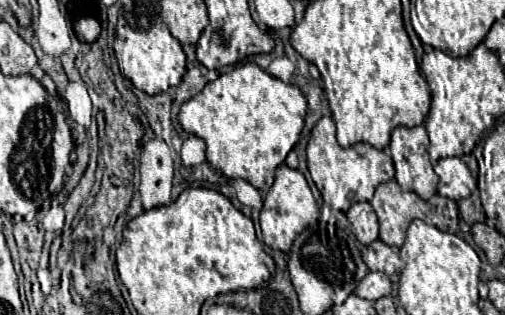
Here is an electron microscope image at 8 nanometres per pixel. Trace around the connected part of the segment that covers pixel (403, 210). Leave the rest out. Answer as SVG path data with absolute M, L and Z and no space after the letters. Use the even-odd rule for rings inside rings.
M395 180L387 182L387 184L381 184L379 188L375 188L375 196L371 200L371 206L375 208L375 214L379 216L379 238L389 244L389 246L397 246L401 248L403 242L405 242L405 232L409 228L409 224L415 219L421 219L425 224L431 224L443 232L449 232L452 234L457 233L458 231L469 232L471 227L467 223L463 222L459 215L459 209L456 201L443 198L439 194L431 196L430 200L422 200L413 194L413 192L403 192L399 188L399 184ZM448 200L448 201L447 201ZM458 211L458 216L455 212ZM455 213L455 214L452 214Z

